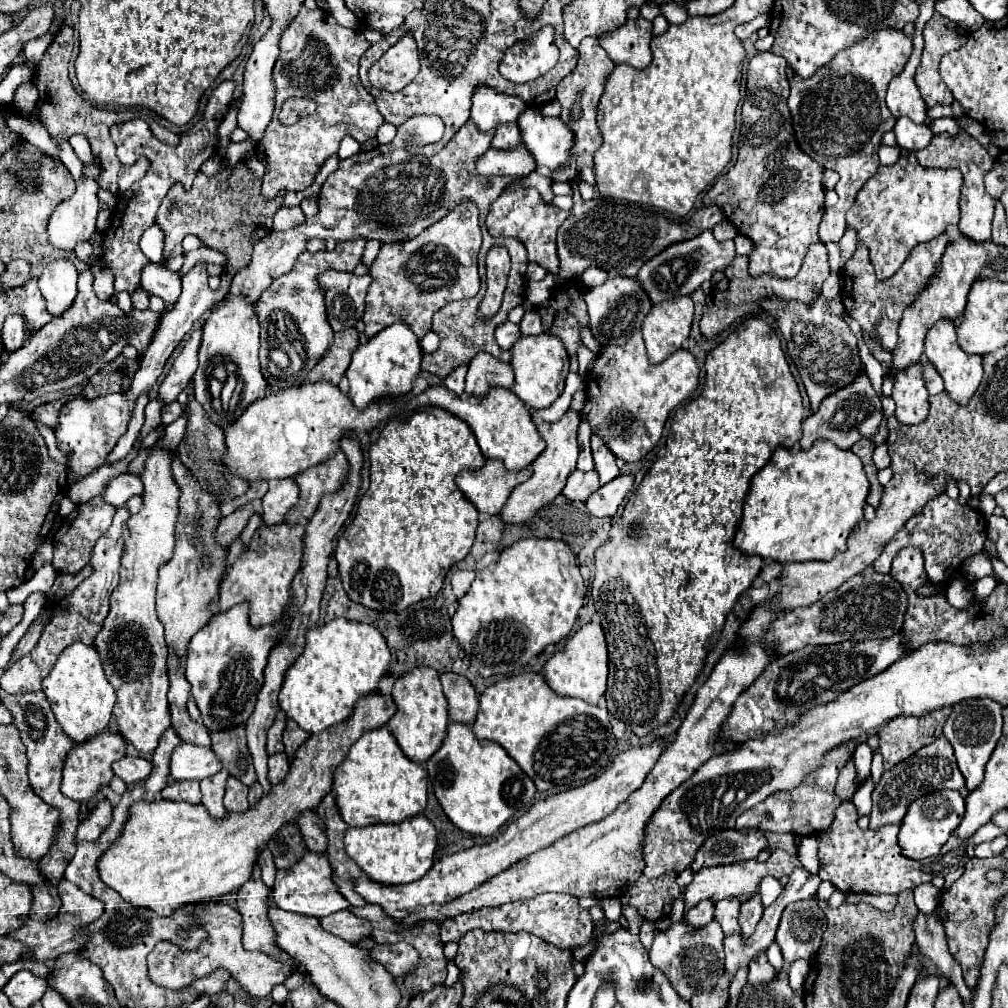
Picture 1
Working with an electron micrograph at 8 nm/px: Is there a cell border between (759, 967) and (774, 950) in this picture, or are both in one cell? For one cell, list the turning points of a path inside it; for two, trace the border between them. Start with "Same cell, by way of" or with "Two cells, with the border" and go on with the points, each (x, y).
Two cells, with the border (765, 951), (767, 957), (769, 958), (769, 961), (775, 966), (775, 969), (778, 971)

